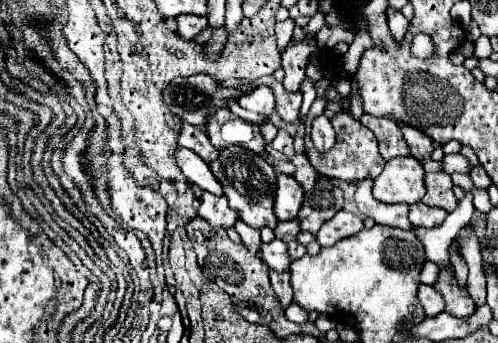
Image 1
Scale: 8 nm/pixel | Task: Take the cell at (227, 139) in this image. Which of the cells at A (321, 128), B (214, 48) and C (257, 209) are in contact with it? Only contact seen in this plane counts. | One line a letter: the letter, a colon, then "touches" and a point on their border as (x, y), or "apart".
A: apart
B: apart
C: touches (242, 147)

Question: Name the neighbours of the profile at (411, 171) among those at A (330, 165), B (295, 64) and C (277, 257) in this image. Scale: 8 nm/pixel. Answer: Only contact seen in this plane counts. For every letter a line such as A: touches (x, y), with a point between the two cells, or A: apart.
A: touches (381, 170)
B: apart
C: apart

